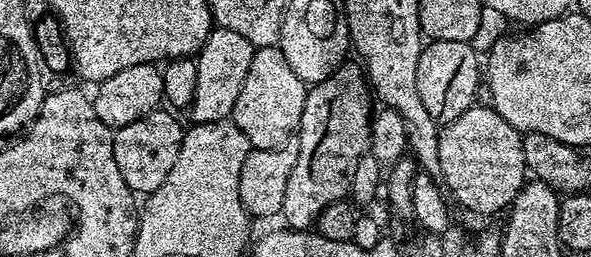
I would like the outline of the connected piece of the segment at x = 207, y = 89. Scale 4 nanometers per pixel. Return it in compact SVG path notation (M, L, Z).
M230 28L213 29L204 41L204 47L195 55L198 88L194 88L194 100L190 107L193 123L222 122L231 119L234 104L238 104L238 92L242 92L246 71L250 68L250 60L254 60L256 49L250 40L246 40L246 37L231 31Z

